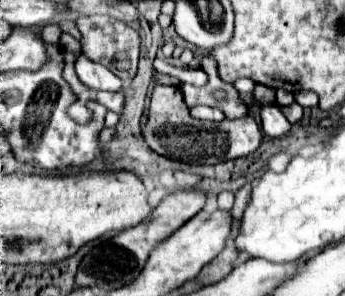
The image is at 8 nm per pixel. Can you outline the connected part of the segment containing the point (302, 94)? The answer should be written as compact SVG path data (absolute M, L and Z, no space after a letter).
M301 90L296 92L296 102L303 108L313 108L318 105L318 96L312 91Z

